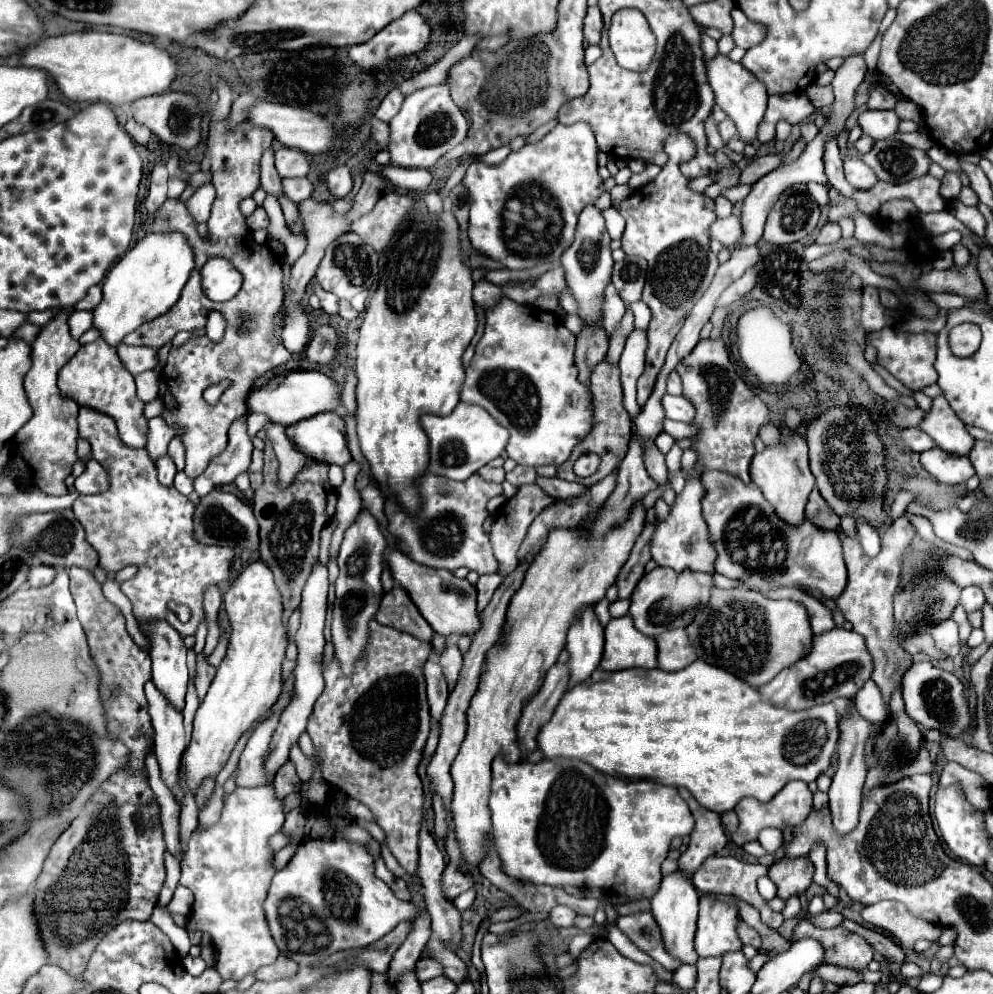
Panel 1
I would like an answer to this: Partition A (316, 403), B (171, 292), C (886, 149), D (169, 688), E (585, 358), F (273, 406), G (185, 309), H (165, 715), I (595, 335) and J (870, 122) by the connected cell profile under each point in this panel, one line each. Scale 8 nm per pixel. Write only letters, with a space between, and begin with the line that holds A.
A F
B
C
D
E I
G
H
J

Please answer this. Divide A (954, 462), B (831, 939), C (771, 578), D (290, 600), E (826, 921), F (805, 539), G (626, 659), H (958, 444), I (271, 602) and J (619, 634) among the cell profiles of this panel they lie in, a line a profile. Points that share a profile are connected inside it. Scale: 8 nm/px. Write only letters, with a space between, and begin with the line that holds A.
A
B
C F
D
E
G J
H
I

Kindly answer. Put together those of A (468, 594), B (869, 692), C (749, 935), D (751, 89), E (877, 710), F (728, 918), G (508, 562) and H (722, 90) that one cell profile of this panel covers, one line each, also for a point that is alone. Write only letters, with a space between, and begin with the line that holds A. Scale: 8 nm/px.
A
B E
C
D H
F
G

